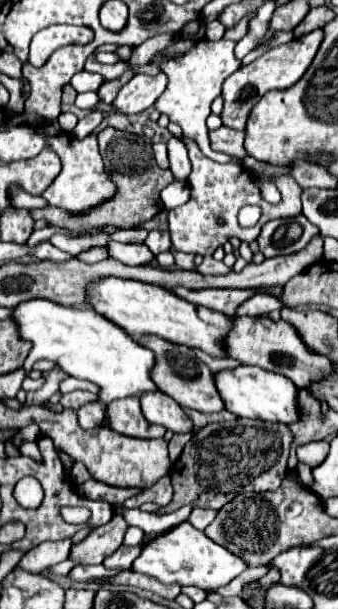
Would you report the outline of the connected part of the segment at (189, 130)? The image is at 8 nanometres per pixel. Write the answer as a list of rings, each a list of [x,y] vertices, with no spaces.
[[[201,39],[201,41],[195,41],[195,45],[187,53],[181,53],[181,55],[175,55],[175,57],[167,57],[165,51],[157,51],[153,55],[151,63],[157,63],[159,71],[163,71],[169,77],[169,85],[167,85],[165,93],[155,101],[153,107],[155,107],[155,111],[165,113],[173,123],[177,123],[183,129],[183,135],[193,139],[199,145],[199,149],[203,151],[203,155],[207,155],[209,159],[219,161],[219,163],[237,163],[237,165],[241,165],[243,163],[241,159],[235,159],[227,153],[215,153],[209,147],[207,125],[205,125],[205,119],[211,113],[211,109],[209,109],[211,101],[221,95],[223,81],[235,69],[241,67],[241,61],[235,59],[233,49],[235,49],[233,41]]]

